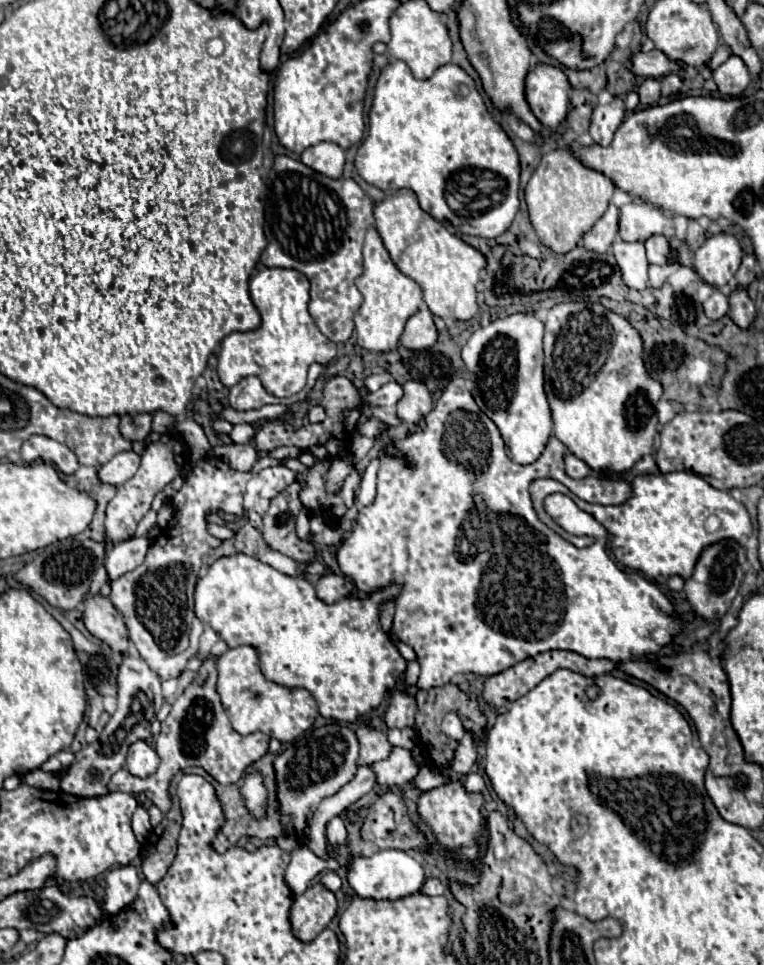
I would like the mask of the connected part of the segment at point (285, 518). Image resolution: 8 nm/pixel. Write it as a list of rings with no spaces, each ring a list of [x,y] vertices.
[[[290,484],[284,492],[272,498],[268,512],[264,514],[264,540],[272,550],[278,550],[296,562],[308,564],[314,558],[314,546],[302,542],[296,536],[296,514],[302,510],[298,500],[300,484]]]

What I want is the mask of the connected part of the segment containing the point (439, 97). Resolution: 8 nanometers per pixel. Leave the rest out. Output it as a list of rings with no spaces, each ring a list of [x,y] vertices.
[[[396,60],[396,62],[390,62],[378,82],[376,82],[376,88],[374,88],[374,102],[372,102],[372,110],[368,114],[368,136],[366,140],[360,144],[358,152],[356,152],[356,170],[358,174],[372,186],[384,190],[384,192],[398,192],[398,190],[412,190],[416,196],[418,196],[418,202],[420,202],[420,208],[424,212],[428,212],[430,216],[434,216],[436,220],[446,220],[450,226],[454,226],[456,230],[464,232],[464,234],[472,234],[472,236],[482,236],[482,238],[498,238],[500,234],[504,234],[516,212],[518,212],[518,182],[520,182],[520,158],[518,158],[518,152],[516,152],[516,146],[512,144],[512,140],[508,138],[508,134],[502,130],[502,126],[492,118],[492,114],[488,112],[482,96],[478,94],[476,90],[476,84],[474,80],[456,64],[446,64],[442,68],[438,68],[434,72],[432,78],[428,80],[418,80],[412,76],[410,68],[402,62],[402,60]]]

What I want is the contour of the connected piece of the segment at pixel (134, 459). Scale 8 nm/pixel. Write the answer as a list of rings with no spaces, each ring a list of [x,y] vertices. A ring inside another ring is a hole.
[[[134,450],[116,454],[110,462],[106,462],[104,466],[100,466],[98,476],[100,476],[102,482],[120,486],[122,482],[130,480],[130,478],[136,474],[136,470],[138,470],[138,462],[140,462],[140,454],[136,454]]]

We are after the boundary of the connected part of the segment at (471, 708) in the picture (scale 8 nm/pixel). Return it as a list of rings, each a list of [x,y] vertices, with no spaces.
[[[446,684],[446,686],[438,686],[438,688],[430,688],[430,690],[418,690],[416,692],[416,702],[418,702],[418,712],[416,712],[416,726],[418,726],[418,734],[420,734],[420,742],[428,748],[430,758],[434,760],[434,764],[438,762],[438,758],[444,758],[448,764],[454,760],[454,752],[458,748],[458,742],[452,738],[444,738],[440,724],[446,712],[456,712],[466,726],[466,732],[470,732],[474,736],[474,740],[484,740],[484,730],[488,724],[486,714],[482,712],[480,704],[476,698],[472,698],[470,694],[466,694],[464,690],[460,690],[456,684]]]

